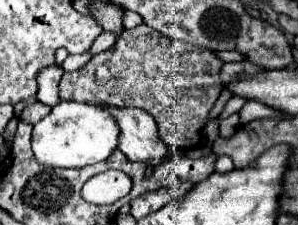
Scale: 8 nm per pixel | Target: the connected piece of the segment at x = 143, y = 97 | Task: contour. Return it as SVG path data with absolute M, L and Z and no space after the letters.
M139 25L135 29L125 29L113 47L95 55L81 69L71 71L71 73L63 73L63 79L59 83L59 95L61 95L61 99L81 101L81 103L103 101L103 103L115 105L115 107L123 107L123 105L125 107L129 107L129 105L141 107L155 117L159 137L169 147L193 149L199 145L199 141L201 141L199 131L201 131L203 123L207 121L211 107L215 105L217 97L223 91L223 83L219 77L221 65L223 65L223 61L219 57L215 57L215 53L209 49L169 39L163 33L159 33L147 25Z

